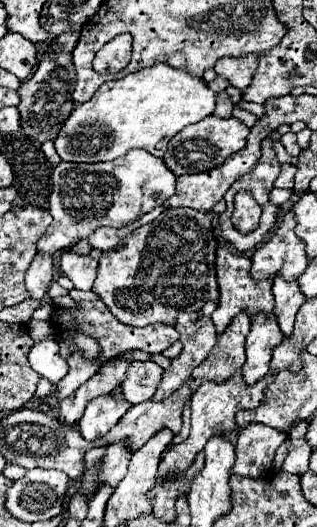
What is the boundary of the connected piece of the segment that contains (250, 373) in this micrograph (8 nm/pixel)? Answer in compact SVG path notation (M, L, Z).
M257 314L251 332L245 342L245 364L241 368L241 376L245 384L259 382L269 372L269 358L273 348L281 344L281 330L277 330L277 318L267 318Z

